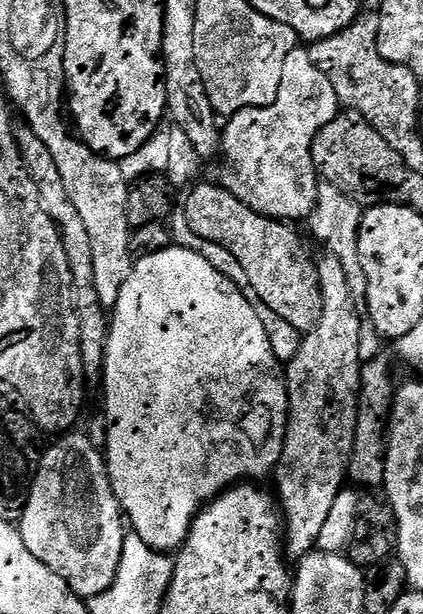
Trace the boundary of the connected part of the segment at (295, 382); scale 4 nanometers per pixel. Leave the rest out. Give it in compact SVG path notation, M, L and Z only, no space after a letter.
M331 252L325 253L325 255L324 259L321 257L316 263L318 282L322 288L322 320L318 320L316 327L301 337L298 356L294 356L294 360L290 360L286 364L286 373L284 374L284 385L288 387L288 427L286 428L280 463L276 465L274 471L274 479L276 478L274 494L278 499L279 513L282 515L282 549L285 555L292 560L305 558L306 555L312 553L321 535L322 527L325 526L325 521L329 518L330 508L333 507L334 500L337 499L340 490L345 489L346 483L349 481L349 470L355 446L355 430L359 420L360 370L362 365L362 357L359 354L359 332L362 331L362 315L358 312L356 298L351 295L349 281L346 280L346 270L340 263L339 257Z

